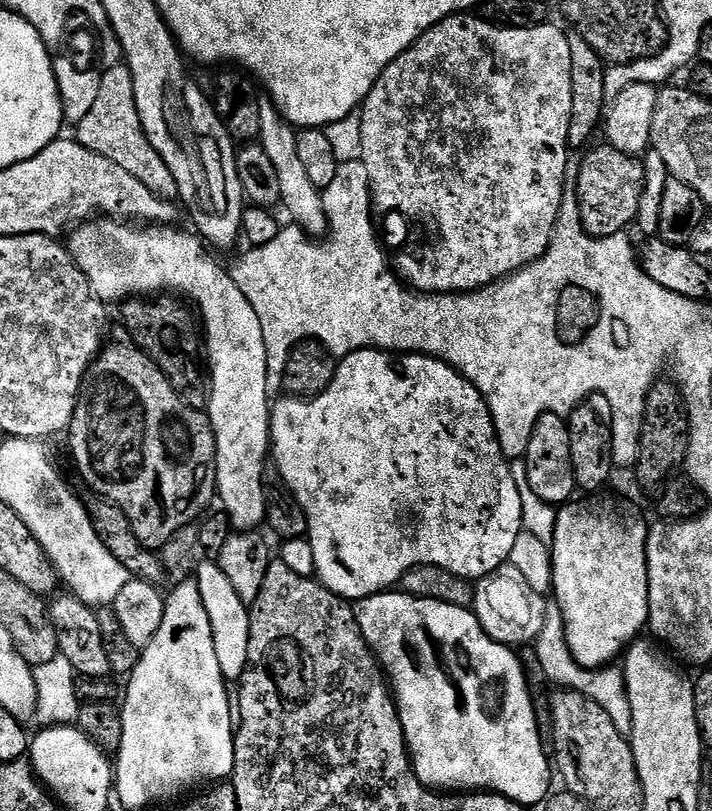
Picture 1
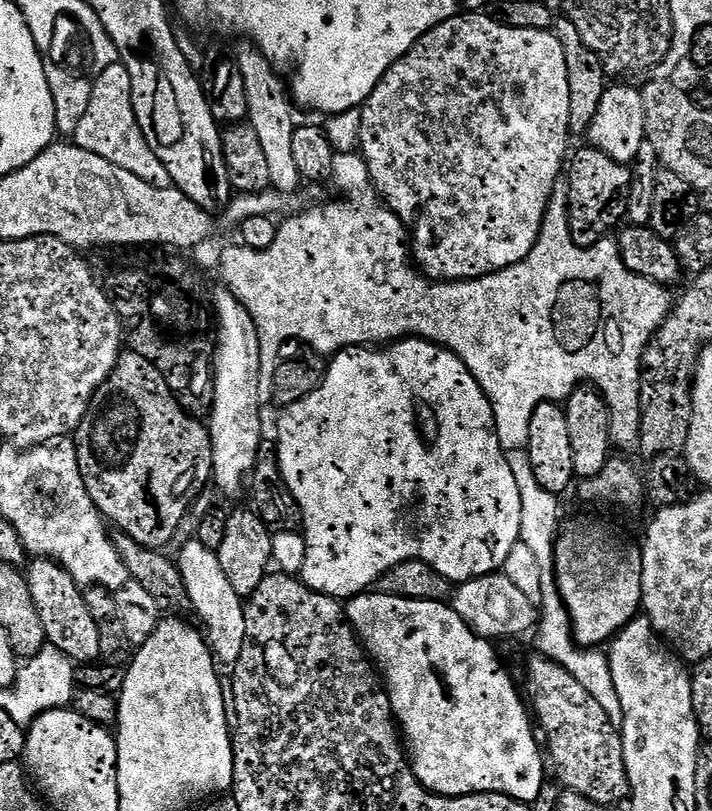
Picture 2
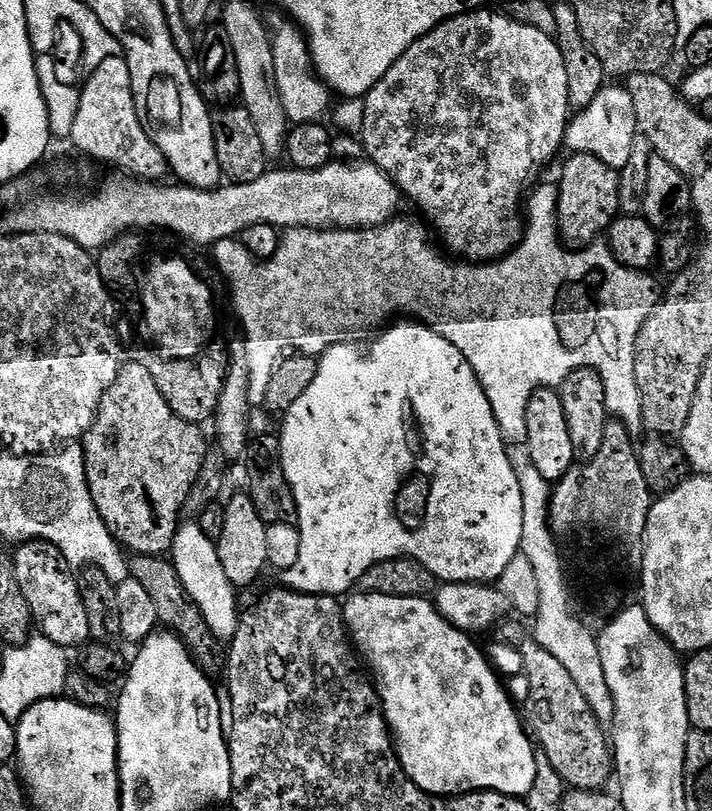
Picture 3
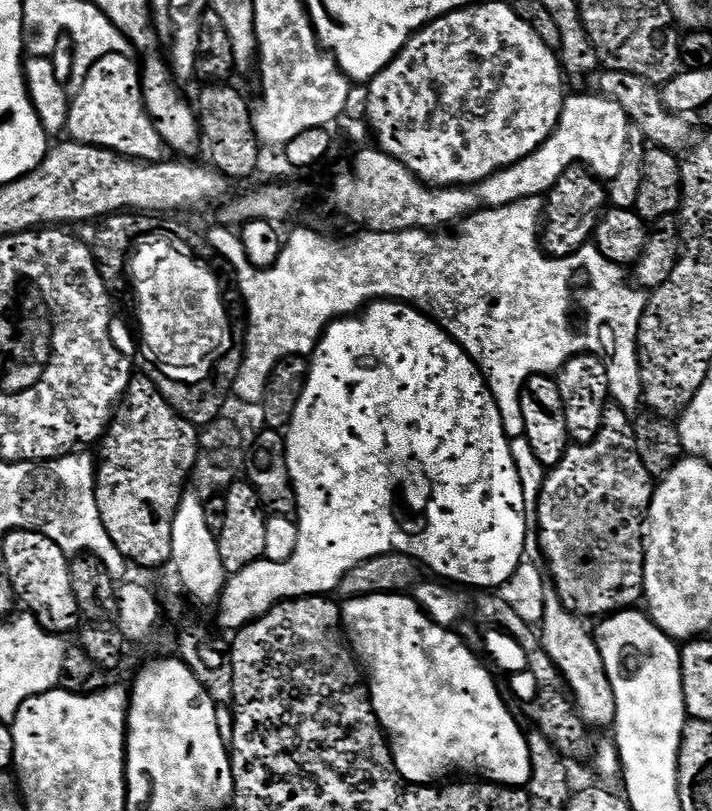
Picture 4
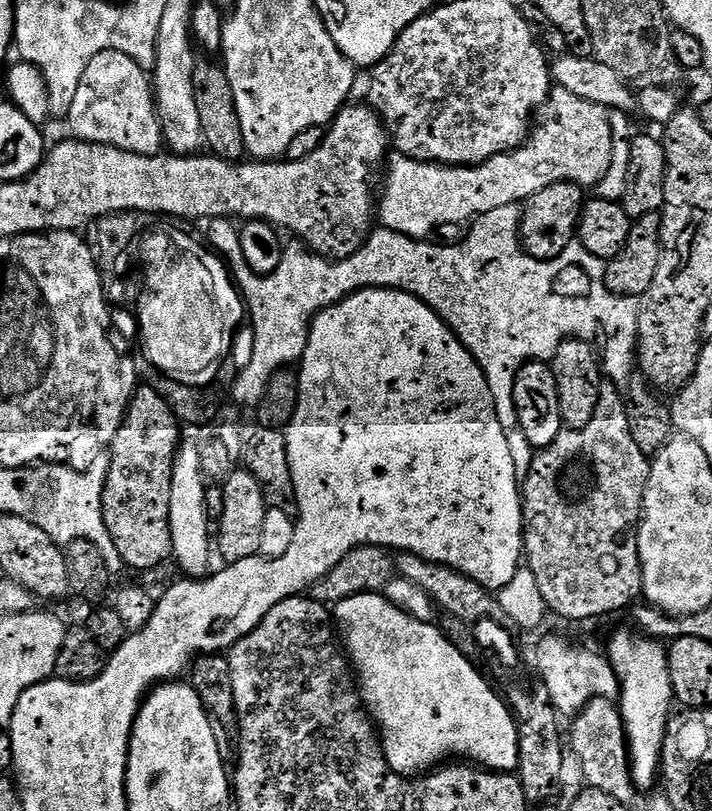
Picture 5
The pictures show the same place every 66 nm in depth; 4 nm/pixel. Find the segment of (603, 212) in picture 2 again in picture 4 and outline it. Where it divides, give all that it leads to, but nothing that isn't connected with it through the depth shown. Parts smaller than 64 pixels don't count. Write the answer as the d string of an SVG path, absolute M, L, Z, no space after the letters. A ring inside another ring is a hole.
M573 166L558 178L546 196L546 219L542 224L542 247L553 258L568 256L585 247L593 239L596 223L606 211L609 203L604 193L605 185L583 166Z

